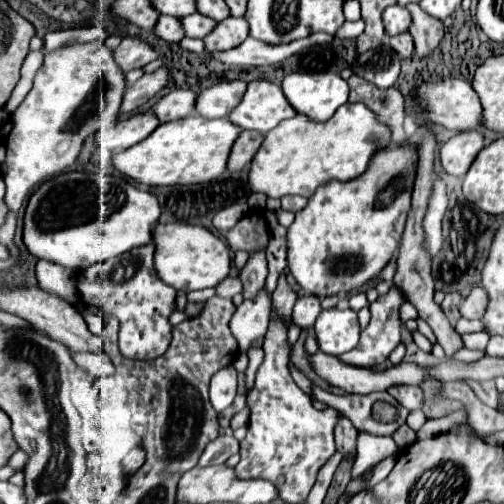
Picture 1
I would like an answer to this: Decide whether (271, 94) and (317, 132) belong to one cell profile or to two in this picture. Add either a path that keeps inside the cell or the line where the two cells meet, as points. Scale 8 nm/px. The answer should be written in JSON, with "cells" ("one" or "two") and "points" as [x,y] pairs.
{"cells":"two","points":[[265,136],[275,127],[278,127],[279,123],[282,123],[285,119],[293,118],[298,114]]}

